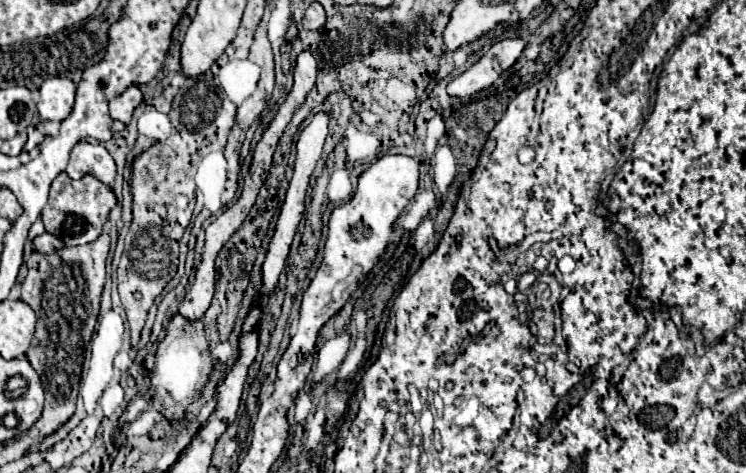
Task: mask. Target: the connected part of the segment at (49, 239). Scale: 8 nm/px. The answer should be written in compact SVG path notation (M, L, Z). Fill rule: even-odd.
M44 233L44 235L40 235L40 237L34 239L34 249L42 251L46 255L54 253L54 251L60 251L62 247L64 247L64 243L60 239L56 239L54 235L50 235L50 233Z

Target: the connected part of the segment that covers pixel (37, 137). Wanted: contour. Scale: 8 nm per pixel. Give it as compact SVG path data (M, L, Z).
M30 126L28 131L28 139L23 150L32 150L34 147L36 147L36 145L42 143L44 139L45 136L36 127Z

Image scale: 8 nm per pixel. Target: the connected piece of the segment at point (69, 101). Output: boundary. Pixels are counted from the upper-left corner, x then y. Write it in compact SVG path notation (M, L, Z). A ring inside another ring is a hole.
M52 77L40 85L40 101L38 113L40 119L46 121L64 121L74 105L76 85L66 77Z

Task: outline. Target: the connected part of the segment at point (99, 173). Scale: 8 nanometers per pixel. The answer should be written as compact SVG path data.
M80 141L70 153L66 173L72 179L80 179L82 175L90 173L98 181L112 185L116 179L116 163L102 143L92 145L88 141Z

